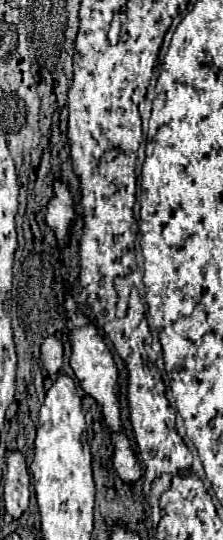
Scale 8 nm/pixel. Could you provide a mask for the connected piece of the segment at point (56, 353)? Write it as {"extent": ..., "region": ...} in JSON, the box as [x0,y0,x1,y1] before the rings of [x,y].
{"extent":[41,336,63,374],"region":[[[47,336],[41,344],[41,362],[49,374],[57,374],[63,364],[63,344],[55,336]]]}

